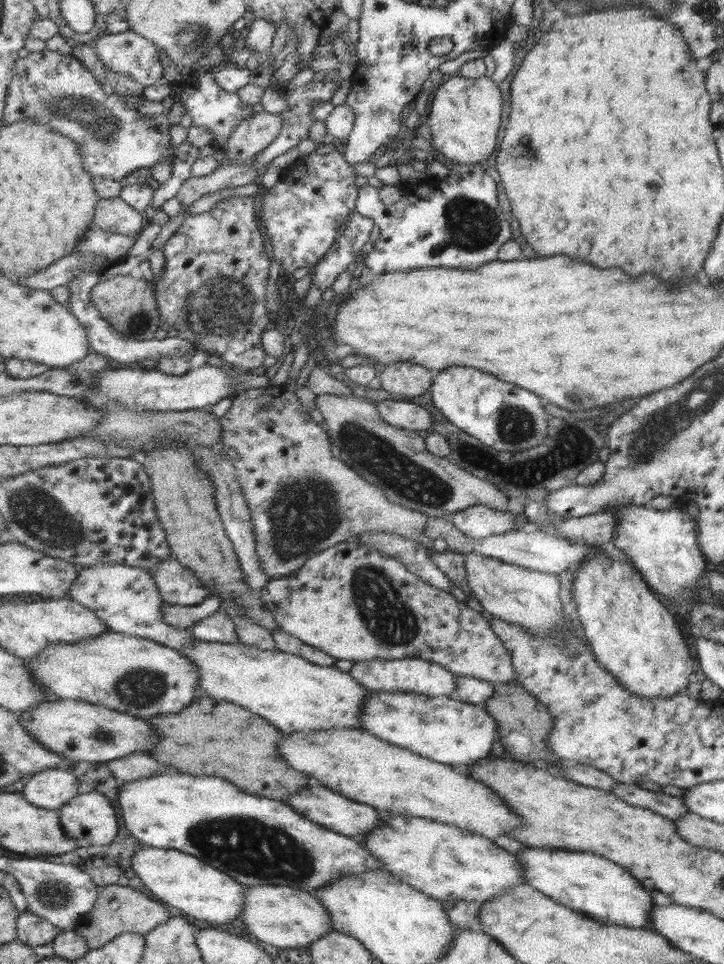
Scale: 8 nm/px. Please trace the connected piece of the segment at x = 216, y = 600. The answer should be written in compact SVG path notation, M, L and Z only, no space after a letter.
M210 594L203 603L197 605L174 605L163 603L162 610L165 622L175 628L188 629L197 622L213 616L220 611L222 598L218 594Z

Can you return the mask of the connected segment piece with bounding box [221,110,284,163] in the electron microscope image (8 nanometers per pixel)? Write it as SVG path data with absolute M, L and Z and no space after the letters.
M263 110L255 113L239 123L229 136L227 146L221 150L227 153L231 163L253 160L281 136L283 121L279 113L271 114Z

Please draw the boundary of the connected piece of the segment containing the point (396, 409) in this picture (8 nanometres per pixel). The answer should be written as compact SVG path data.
M389 397L374 400L383 420L391 426L399 426L407 430L429 430L433 422L431 412L419 404L407 402L400 397Z

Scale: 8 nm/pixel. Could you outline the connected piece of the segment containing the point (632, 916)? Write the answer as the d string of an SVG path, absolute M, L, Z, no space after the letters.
M523 846L518 857L524 866L526 882L559 904L607 924L651 928L655 903L649 888L620 864L590 852L527 846Z

